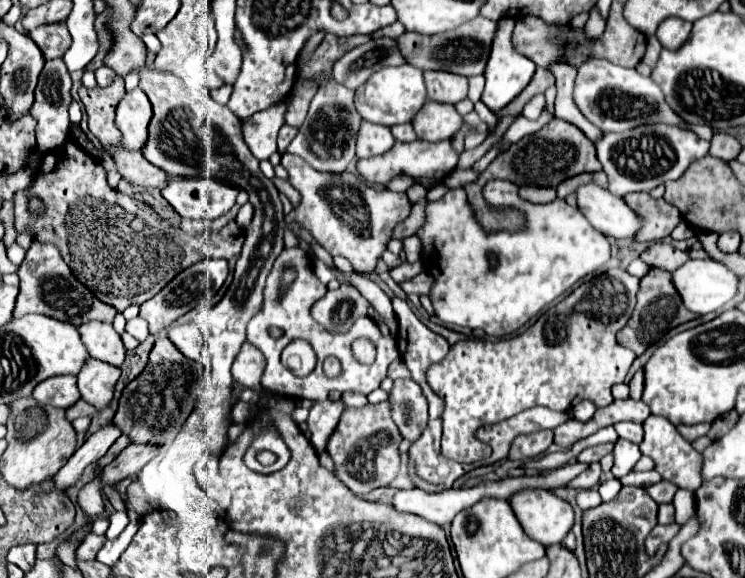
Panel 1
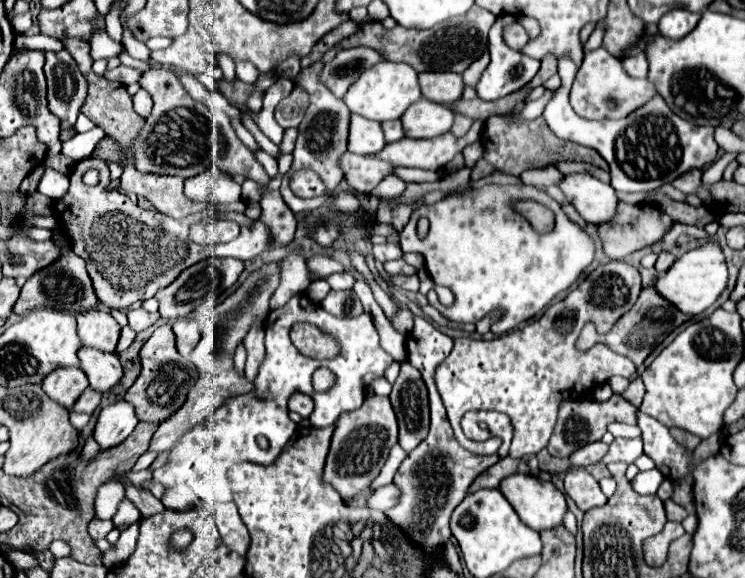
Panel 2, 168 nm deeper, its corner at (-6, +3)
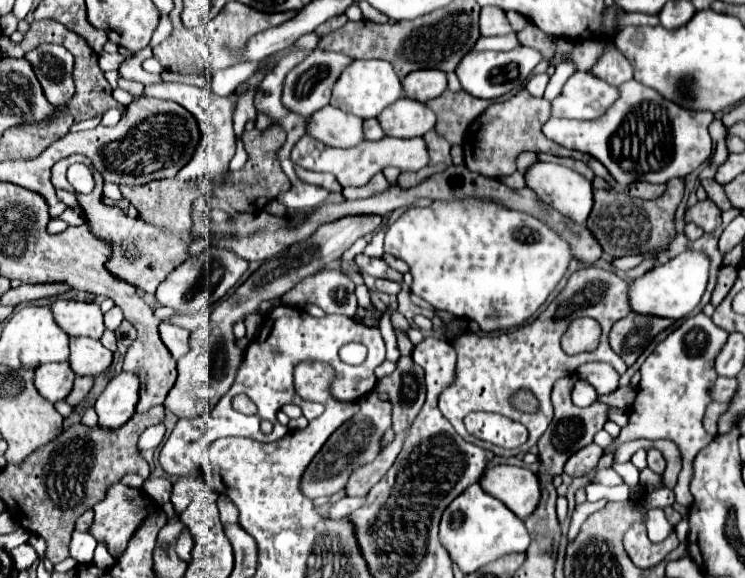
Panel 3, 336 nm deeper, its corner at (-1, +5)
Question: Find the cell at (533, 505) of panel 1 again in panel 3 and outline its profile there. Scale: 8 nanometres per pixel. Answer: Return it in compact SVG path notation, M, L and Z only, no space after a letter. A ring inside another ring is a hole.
M515 465L489 467L479 479L479 485L485 493L505 503L519 519L533 513L541 497L537 475Z

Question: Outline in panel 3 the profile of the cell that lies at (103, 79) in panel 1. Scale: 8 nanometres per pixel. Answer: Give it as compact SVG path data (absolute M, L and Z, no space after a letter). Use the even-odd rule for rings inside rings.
M267 63L263 67L259 67L245 83L241 83L237 87L237 91L229 97L219 97L215 93L209 91L209 87L199 89L199 87L191 87L191 85L183 85L183 83L159 83L159 85L147 85L145 87L145 95L149 97L157 97L157 99L169 99L179 103L181 107L185 107L199 123L199 129L203 133L203 139L199 141L197 151L193 153L191 161L177 173L177 179L197 179L207 175L215 185L219 185L219 177L223 177L223 173L227 171L227 163L231 161L231 157L235 155L235 133L233 133L233 111L239 99L239 93L251 87L259 87L259 83L263 81L263 77L275 69L275 63Z

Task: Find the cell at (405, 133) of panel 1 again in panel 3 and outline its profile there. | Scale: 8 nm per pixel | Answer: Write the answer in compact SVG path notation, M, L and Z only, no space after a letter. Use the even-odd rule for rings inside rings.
M365 119L365 121L363 121L363 135L365 135L365 139L369 139L369 141L383 139L383 129L379 127L379 123L377 123L375 119Z

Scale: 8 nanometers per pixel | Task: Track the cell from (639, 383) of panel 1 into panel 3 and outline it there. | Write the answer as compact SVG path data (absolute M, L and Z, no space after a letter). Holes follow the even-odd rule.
M631 385L627 387L619 387L617 391L609 393L609 395L601 395L597 401L611 405L611 407L619 407L619 409L629 409L631 403L635 401L635 389Z

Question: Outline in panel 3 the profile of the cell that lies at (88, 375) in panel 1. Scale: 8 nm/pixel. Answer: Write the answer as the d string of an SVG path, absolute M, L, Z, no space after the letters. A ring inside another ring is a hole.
M71 337L69 347L71 347L69 365L75 371L75 375L93 375L95 377L103 373L113 361L113 353L105 349L99 339Z

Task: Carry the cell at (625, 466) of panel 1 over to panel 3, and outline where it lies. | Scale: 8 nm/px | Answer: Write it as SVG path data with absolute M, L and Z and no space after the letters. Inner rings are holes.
M703 313L693 315L681 323L665 341L661 341L655 351L641 365L641 383L638 384L635 401L629 411L629 423L621 429L615 445L625 441L633 441L639 437L647 439L669 439L679 447L683 459L683 471L679 473L679 481L675 487L677 503L689 507L693 503L693 495L689 491L689 483L693 477L693 459L695 455L713 439L703 429L703 413L711 403L709 389L717 379L715 373L715 353L727 341L727 333L717 325L711 325L711 319Z

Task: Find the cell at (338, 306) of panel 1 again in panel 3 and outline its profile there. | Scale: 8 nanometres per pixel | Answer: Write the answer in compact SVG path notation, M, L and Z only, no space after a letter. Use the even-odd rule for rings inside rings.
M323 269L299 281L299 285L295 285L287 295L283 295L283 303L299 309L307 303L313 303L325 313L353 317L357 311L355 283L341 271Z

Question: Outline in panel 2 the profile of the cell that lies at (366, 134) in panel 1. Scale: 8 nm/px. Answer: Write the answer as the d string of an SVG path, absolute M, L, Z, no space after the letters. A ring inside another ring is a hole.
M352 115L350 119L350 137L348 137L348 151L356 155L372 155L382 151L386 145L382 125L372 119L364 119L362 115Z

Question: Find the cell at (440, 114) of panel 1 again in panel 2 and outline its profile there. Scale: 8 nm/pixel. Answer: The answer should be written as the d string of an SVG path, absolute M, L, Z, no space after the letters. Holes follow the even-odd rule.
M422 97L420 101L412 103L412 107L408 107L408 111L402 115L402 123L406 137L432 139L448 133L454 117L456 113L450 107Z

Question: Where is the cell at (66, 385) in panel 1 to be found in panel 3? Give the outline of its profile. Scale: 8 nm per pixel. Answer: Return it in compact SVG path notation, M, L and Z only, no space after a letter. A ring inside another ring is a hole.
M47 363L39 365L35 369L35 389L51 403L57 403L69 395L73 389L75 373L71 373L71 367L65 363Z

